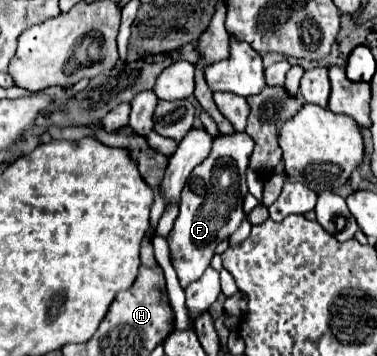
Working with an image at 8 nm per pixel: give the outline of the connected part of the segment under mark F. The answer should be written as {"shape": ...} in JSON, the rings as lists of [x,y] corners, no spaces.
{"shape":[[[246,132],[218,134],[214,136],[208,158],[198,164],[186,180],[186,186],[182,190],[180,214],[166,238],[170,246],[170,262],[178,274],[182,288],[196,282],[204,274],[204,270],[210,266],[218,242],[234,234],[244,222],[242,202],[248,194],[246,168],[252,152],[254,140]]]}

